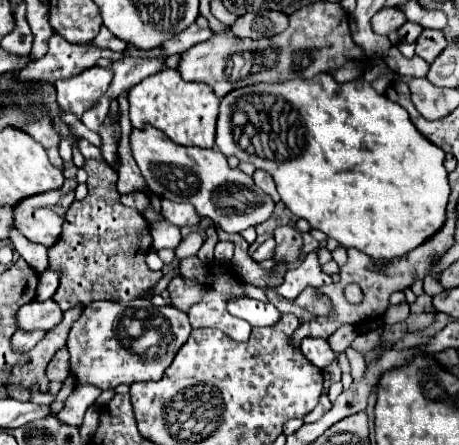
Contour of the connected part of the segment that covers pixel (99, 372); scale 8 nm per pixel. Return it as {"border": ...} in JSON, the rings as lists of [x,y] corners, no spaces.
{"border":[[[134,299],[128,303],[114,303],[114,301],[92,301],[90,305],[84,307],[80,319],[72,325],[70,335],[68,335],[68,351],[70,351],[70,363],[68,363],[68,375],[76,377],[76,385],[94,385],[102,391],[106,389],[114,389],[120,383],[134,383],[134,381],[158,381],[164,373],[164,369],[172,363],[174,355],[178,353],[178,349],[186,343],[192,327],[188,321],[188,313],[180,311],[176,307],[160,307],[158,313],[170,321],[172,325],[172,345],[168,349],[168,353],[156,357],[156,359],[144,359],[130,351],[128,347],[122,345],[120,339],[120,327],[128,329],[132,323],[134,313],[144,307],[150,309],[152,303],[146,299]]]}

